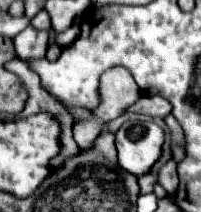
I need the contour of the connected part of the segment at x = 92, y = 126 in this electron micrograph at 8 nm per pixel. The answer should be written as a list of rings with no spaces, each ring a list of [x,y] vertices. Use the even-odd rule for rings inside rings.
[[[97,118],[77,120],[75,126],[73,126],[73,138],[79,144],[79,148],[85,148],[85,150],[93,146],[95,138],[99,136],[99,132],[101,132],[101,120],[97,120]],[[77,124],[81,124],[81,126],[77,126]]]

